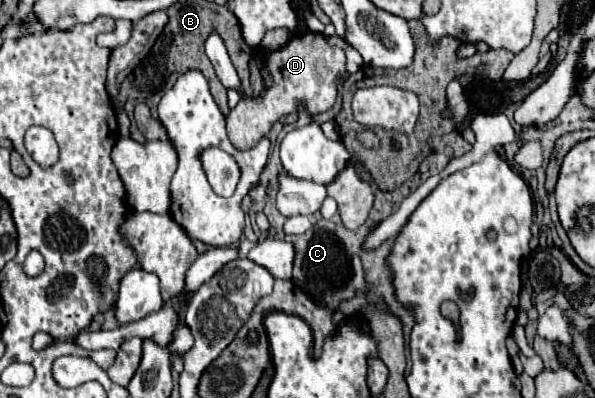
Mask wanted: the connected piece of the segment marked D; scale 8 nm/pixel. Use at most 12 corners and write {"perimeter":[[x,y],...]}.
{"perimeter":[[309,32],[271,52],[273,86],[227,116],[237,148],[329,110],[345,52]]}

